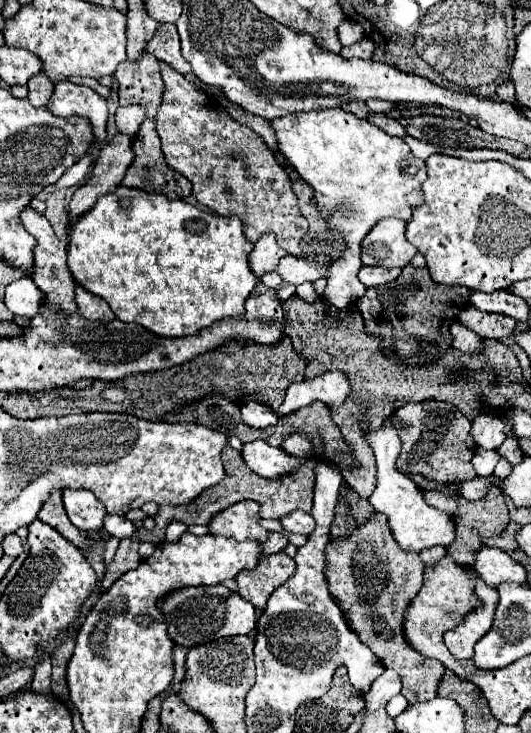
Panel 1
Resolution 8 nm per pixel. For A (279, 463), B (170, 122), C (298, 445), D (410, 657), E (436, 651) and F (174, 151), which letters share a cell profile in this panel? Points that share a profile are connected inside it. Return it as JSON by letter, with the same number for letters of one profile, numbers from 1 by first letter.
{"A":1,"B":2,"C":3,"D":4,"E":5,"F":2}

